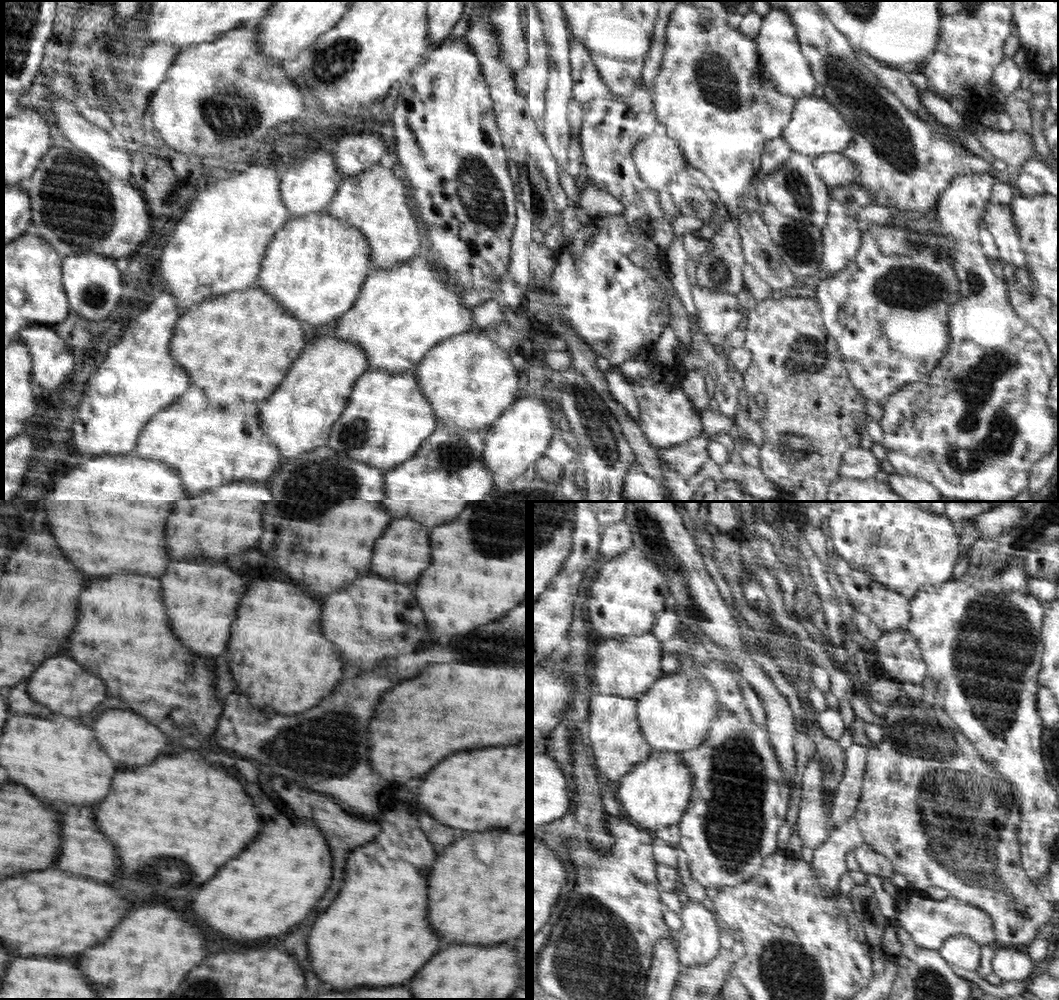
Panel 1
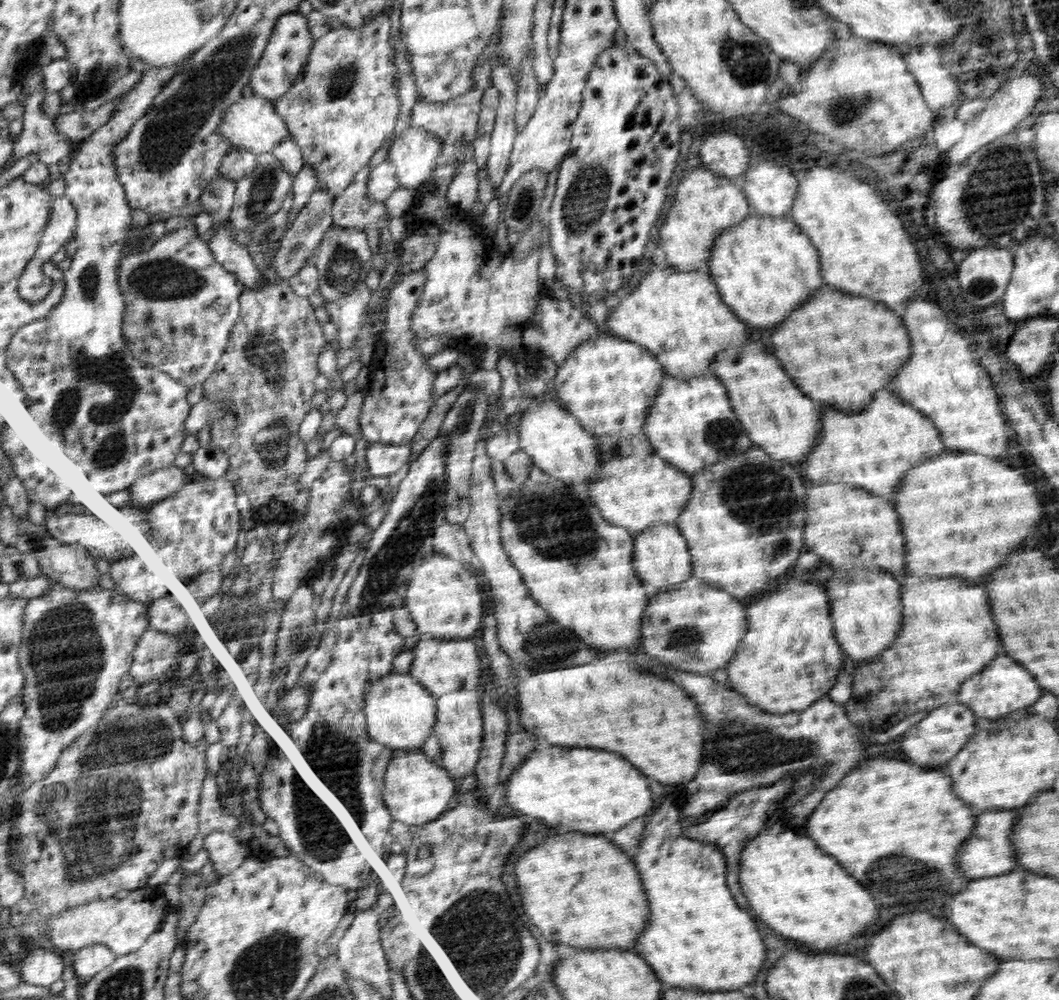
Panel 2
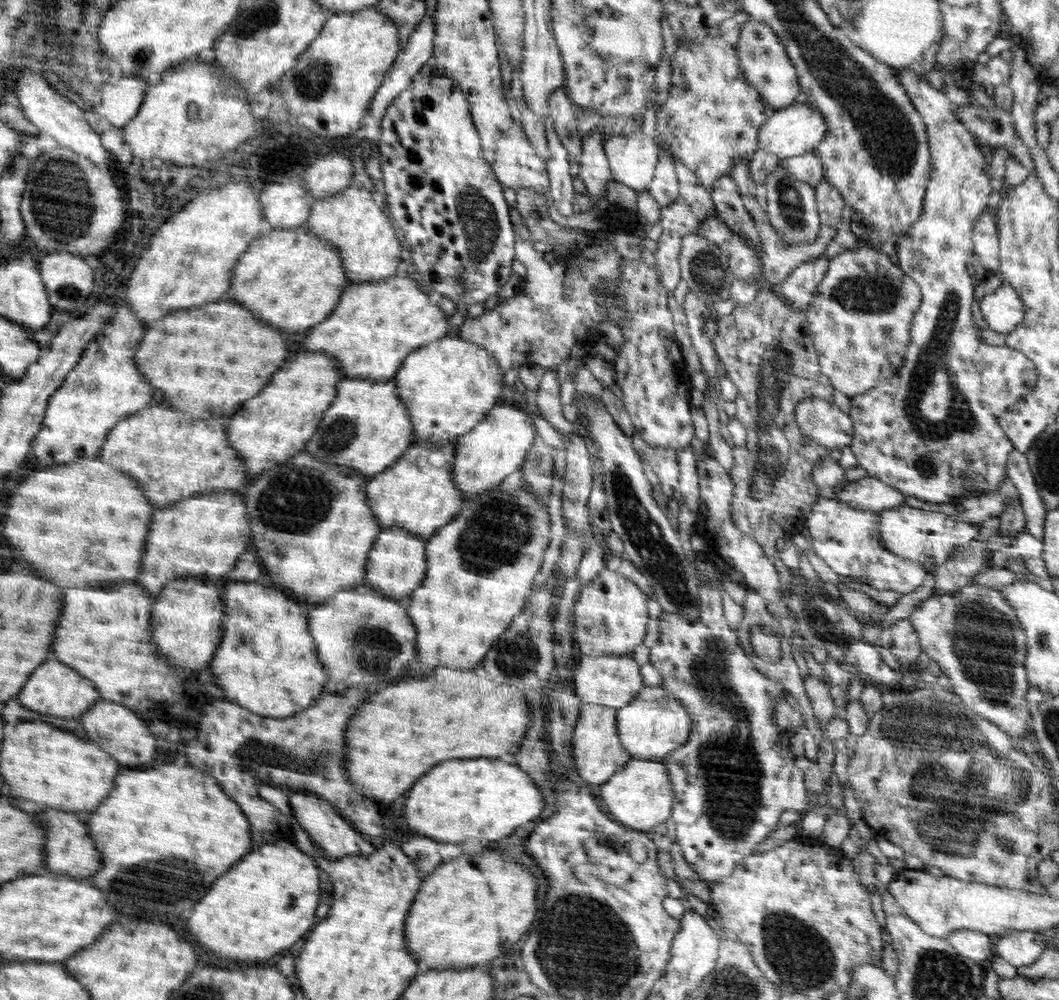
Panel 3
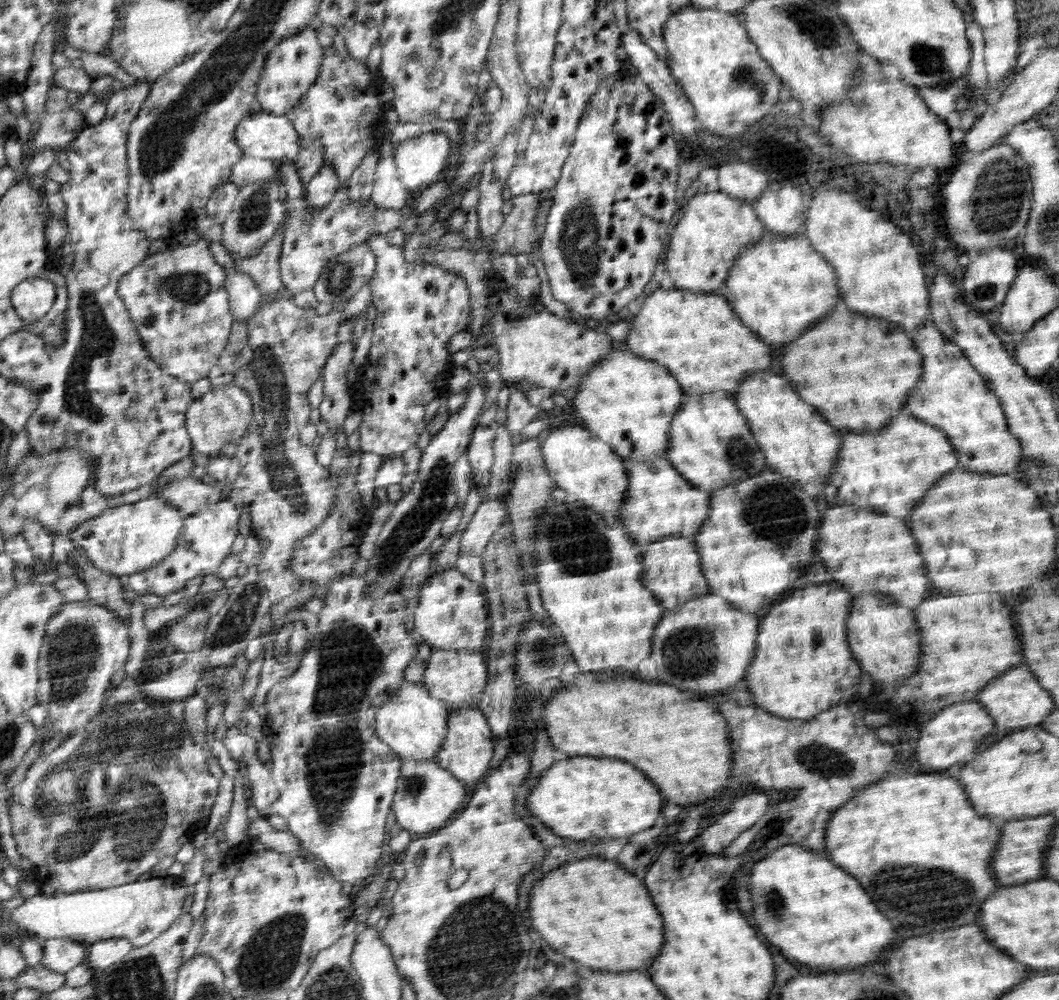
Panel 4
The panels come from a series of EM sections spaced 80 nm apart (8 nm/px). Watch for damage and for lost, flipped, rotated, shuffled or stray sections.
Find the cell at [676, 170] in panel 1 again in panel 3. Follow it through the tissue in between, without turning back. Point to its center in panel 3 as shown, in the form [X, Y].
[633, 158]

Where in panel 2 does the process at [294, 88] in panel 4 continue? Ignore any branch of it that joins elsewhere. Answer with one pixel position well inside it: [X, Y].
[284, 58]

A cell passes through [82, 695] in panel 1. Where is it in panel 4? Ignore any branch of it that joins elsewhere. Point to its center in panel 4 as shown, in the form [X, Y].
[1014, 701]

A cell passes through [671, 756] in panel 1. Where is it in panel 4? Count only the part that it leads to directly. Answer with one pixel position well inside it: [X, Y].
[425, 797]

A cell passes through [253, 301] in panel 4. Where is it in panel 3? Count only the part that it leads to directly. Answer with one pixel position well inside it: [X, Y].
[798, 289]

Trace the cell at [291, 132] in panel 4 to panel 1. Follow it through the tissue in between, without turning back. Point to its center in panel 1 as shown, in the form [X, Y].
[815, 129]

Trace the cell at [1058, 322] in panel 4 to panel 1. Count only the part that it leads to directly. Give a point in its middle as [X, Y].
[54, 365]

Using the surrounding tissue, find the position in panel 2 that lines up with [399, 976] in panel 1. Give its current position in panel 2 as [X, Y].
[663, 971]

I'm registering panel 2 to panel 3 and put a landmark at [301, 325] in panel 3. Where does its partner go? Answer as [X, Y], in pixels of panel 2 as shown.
[765, 325]

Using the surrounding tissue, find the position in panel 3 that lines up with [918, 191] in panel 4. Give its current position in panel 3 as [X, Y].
[138, 193]

